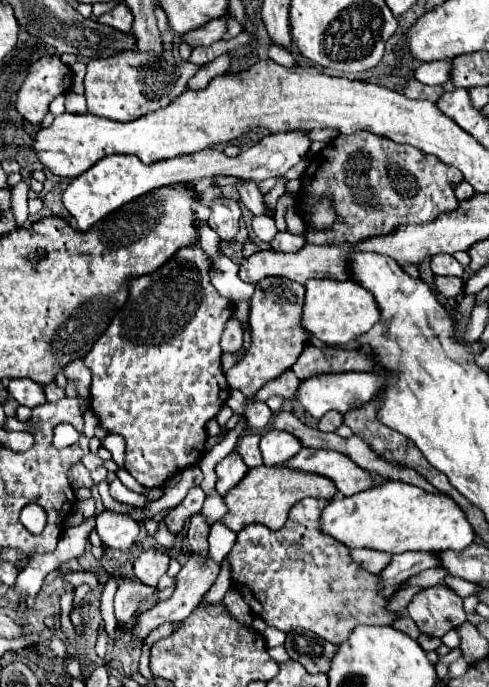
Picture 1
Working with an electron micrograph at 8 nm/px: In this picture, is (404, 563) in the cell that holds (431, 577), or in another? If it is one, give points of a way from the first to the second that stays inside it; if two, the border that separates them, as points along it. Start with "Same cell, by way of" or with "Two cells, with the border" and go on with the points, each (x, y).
Two cells, with the border (405, 583), (407, 583), (407, 581), (411, 577), (416, 576), (416, 574), (422, 573), (423, 571), (429, 570), (430, 568), (437, 568), (440, 566)

